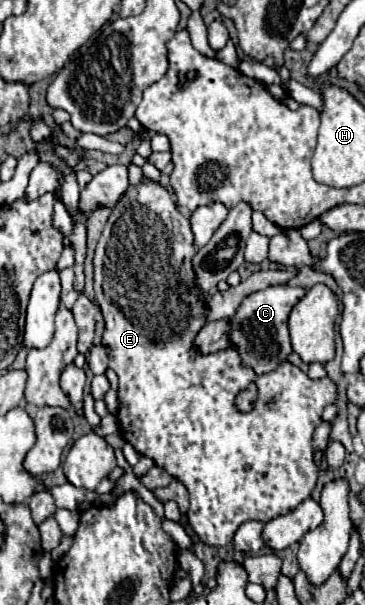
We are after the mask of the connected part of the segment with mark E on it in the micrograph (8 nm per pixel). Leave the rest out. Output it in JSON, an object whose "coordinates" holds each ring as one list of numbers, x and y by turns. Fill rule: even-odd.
{"coordinates":[[144,181,136,187,130,187,124,197,120,197,120,201,116,203,104,231,102,237,98,241,96,247,96,255,94,255,94,291,96,291,96,303,102,309,102,317,106,321,106,331,102,335,102,345,108,347,108,357,110,357,110,369,116,371,118,375,118,425,120,425,120,435,124,437,124,441,128,441,140,455,150,457,160,469,168,471,172,477,176,477,178,481,184,483,184,487,190,493,190,509,188,509,188,521,190,527,196,531,196,535,200,537,202,543,212,545,212,547,222,547,228,545,236,533,236,529,246,523,246,521,270,521,274,517,286,515,288,511,296,509,304,499,310,497,316,479,318,479,318,467,312,461,314,449,312,449,312,433,314,429,322,423,322,411,326,405,334,403,336,399,336,385,324,377,324,379,316,379,312,381,306,373,302,373,298,367,294,367,292,363,280,363,278,369,270,371,270,373,254,373,254,369,244,367,240,353,230,347,230,349,222,349,216,353,208,353,202,355,196,347,194,347,194,337,200,333,200,329,206,325,206,315,208,315,208,305,202,303,202,297,198,293,196,287,196,275,192,269,192,257,196,255,196,245,194,245,194,235,192,235,192,227,186,215,182,215,182,211,178,211,174,199,170,197,170,193,160,187,160,183,154,181],[250,381,254,381,258,385,258,399,254,403,254,411,250,413,240,413,234,407,234,397,238,391,242,391]]}

